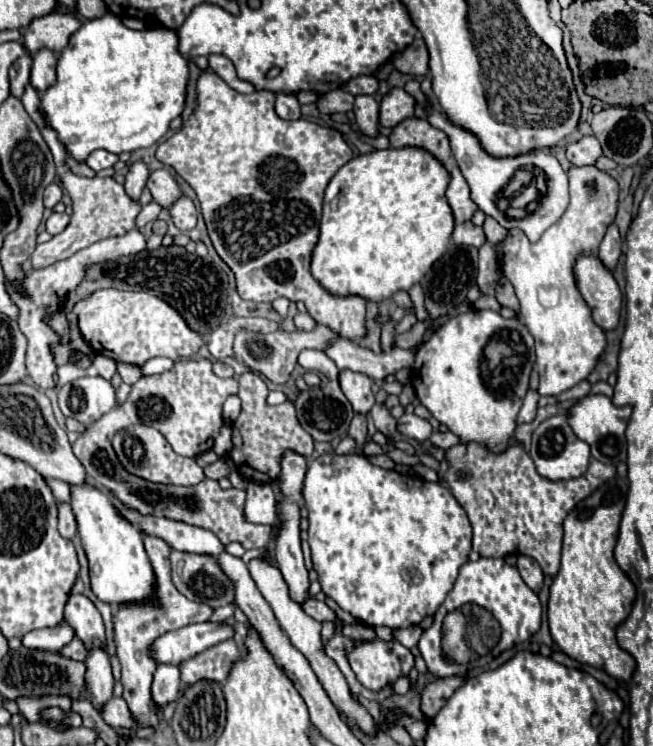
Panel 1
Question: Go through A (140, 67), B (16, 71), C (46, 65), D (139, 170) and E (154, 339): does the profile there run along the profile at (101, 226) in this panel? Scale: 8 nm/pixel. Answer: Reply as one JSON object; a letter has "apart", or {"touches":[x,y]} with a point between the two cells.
{"A":{"touches":[50,127]},"B":{"touches":[24,90]},"C":{"touches":[34,88]},"D":{"touches":[128,195]},"E":"apart"}

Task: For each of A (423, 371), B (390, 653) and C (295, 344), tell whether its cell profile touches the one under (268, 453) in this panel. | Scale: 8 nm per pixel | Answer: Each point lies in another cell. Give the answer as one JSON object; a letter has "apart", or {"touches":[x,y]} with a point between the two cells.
{"A":"apart","B":"apart","C":{"touches":[253,371]}}

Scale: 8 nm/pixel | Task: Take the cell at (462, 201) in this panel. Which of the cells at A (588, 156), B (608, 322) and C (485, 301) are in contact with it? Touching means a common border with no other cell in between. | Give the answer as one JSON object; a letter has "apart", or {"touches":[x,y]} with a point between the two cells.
{"A":"apart","B":"apart","C":"apart"}

